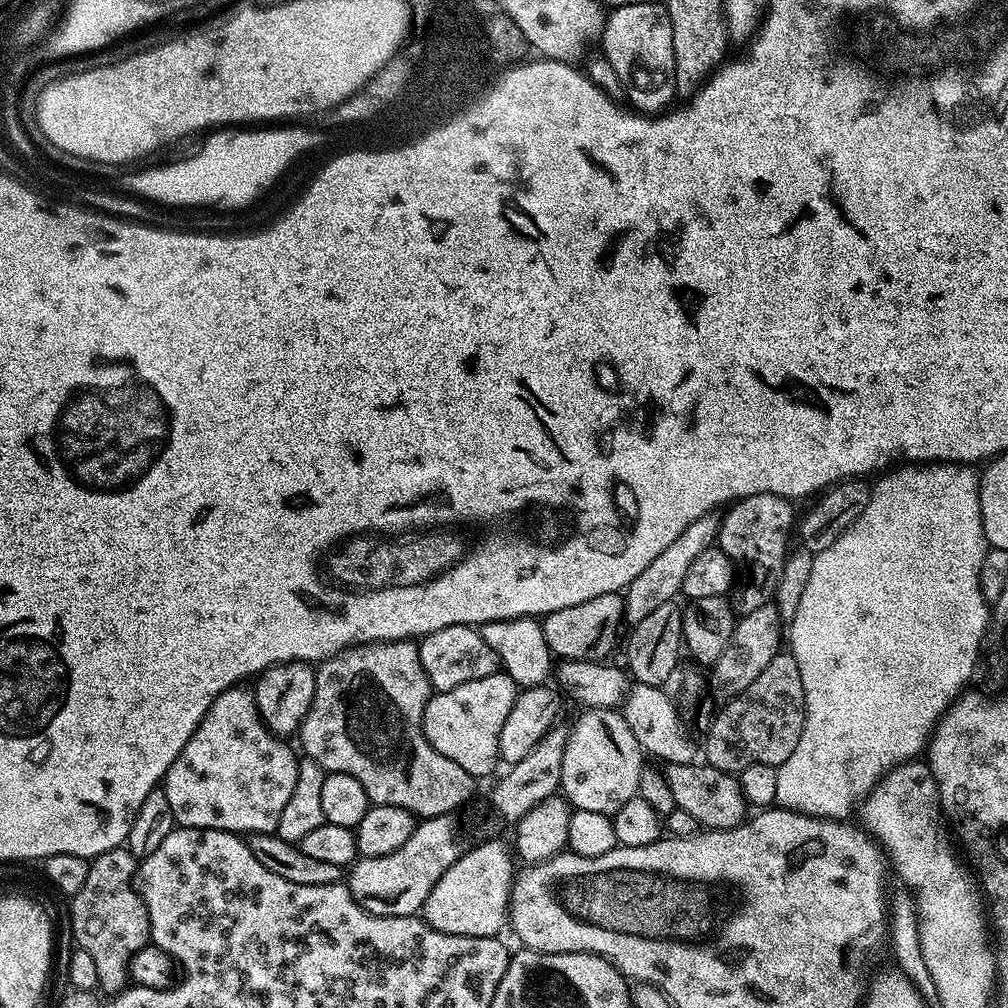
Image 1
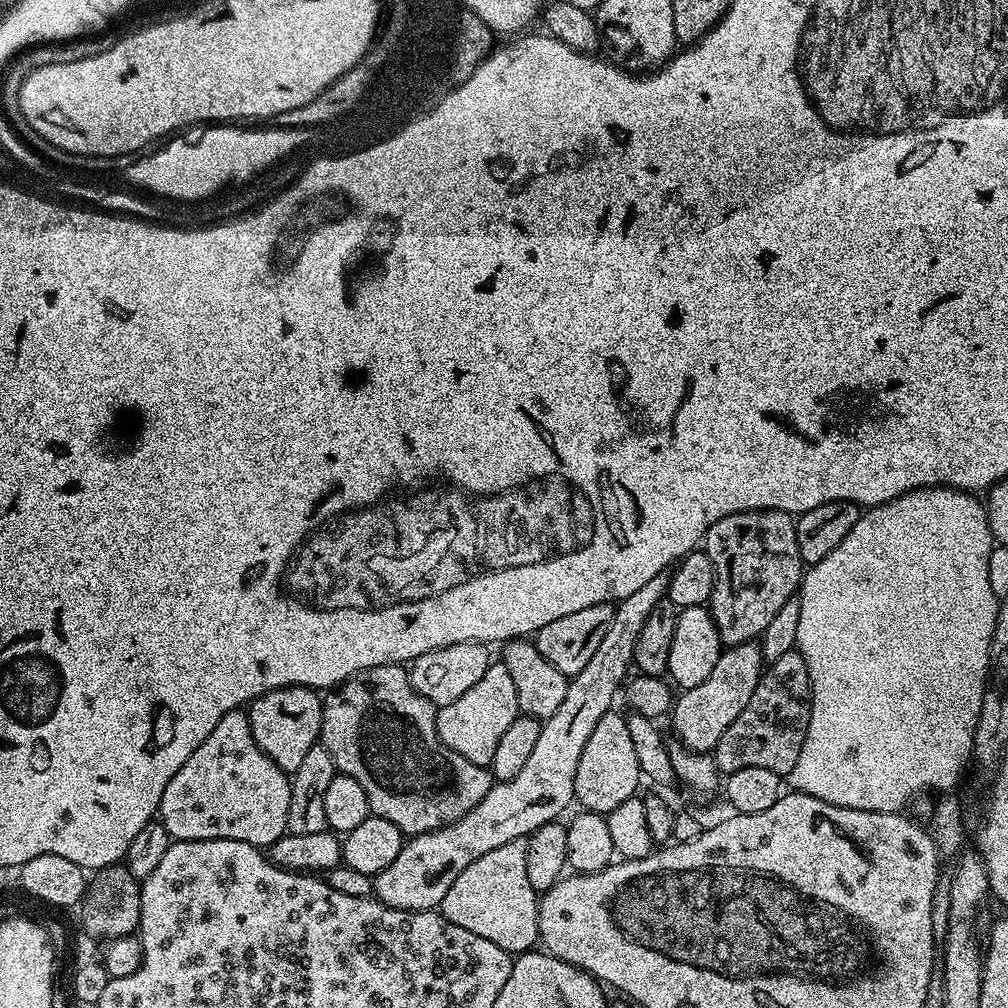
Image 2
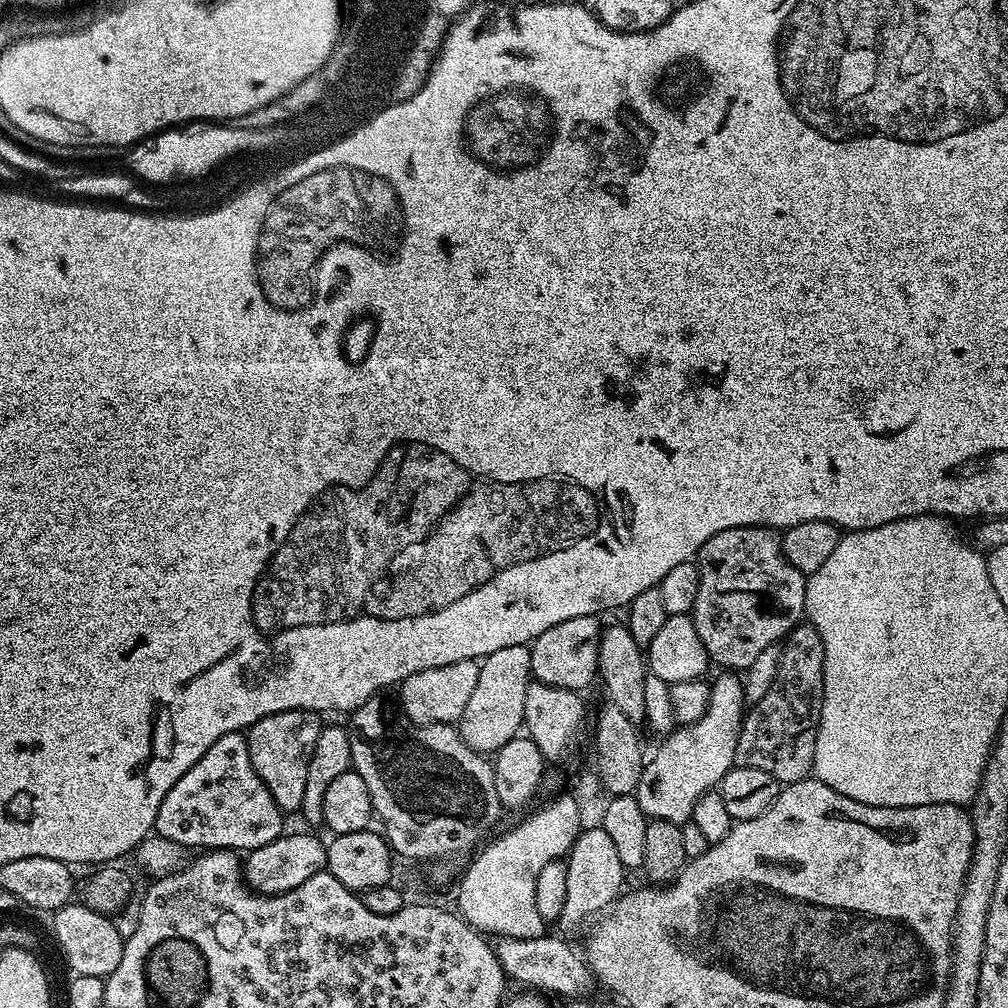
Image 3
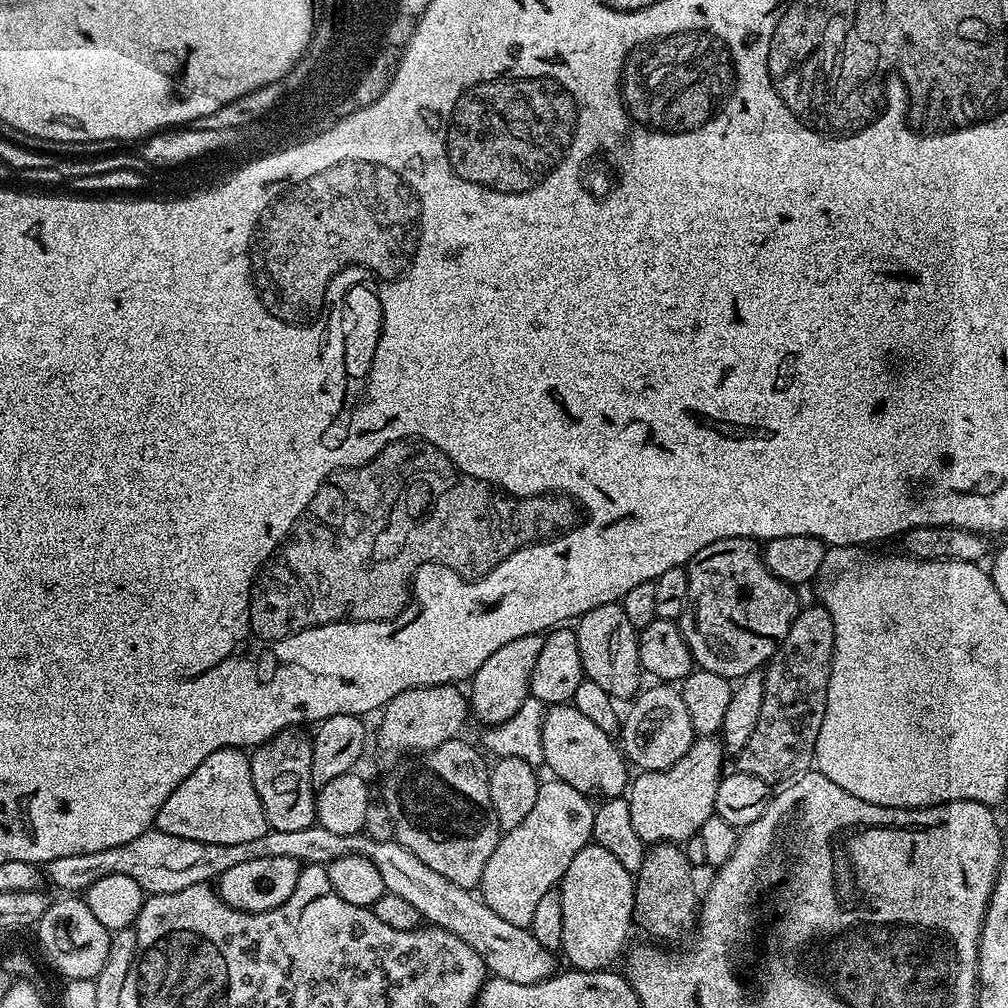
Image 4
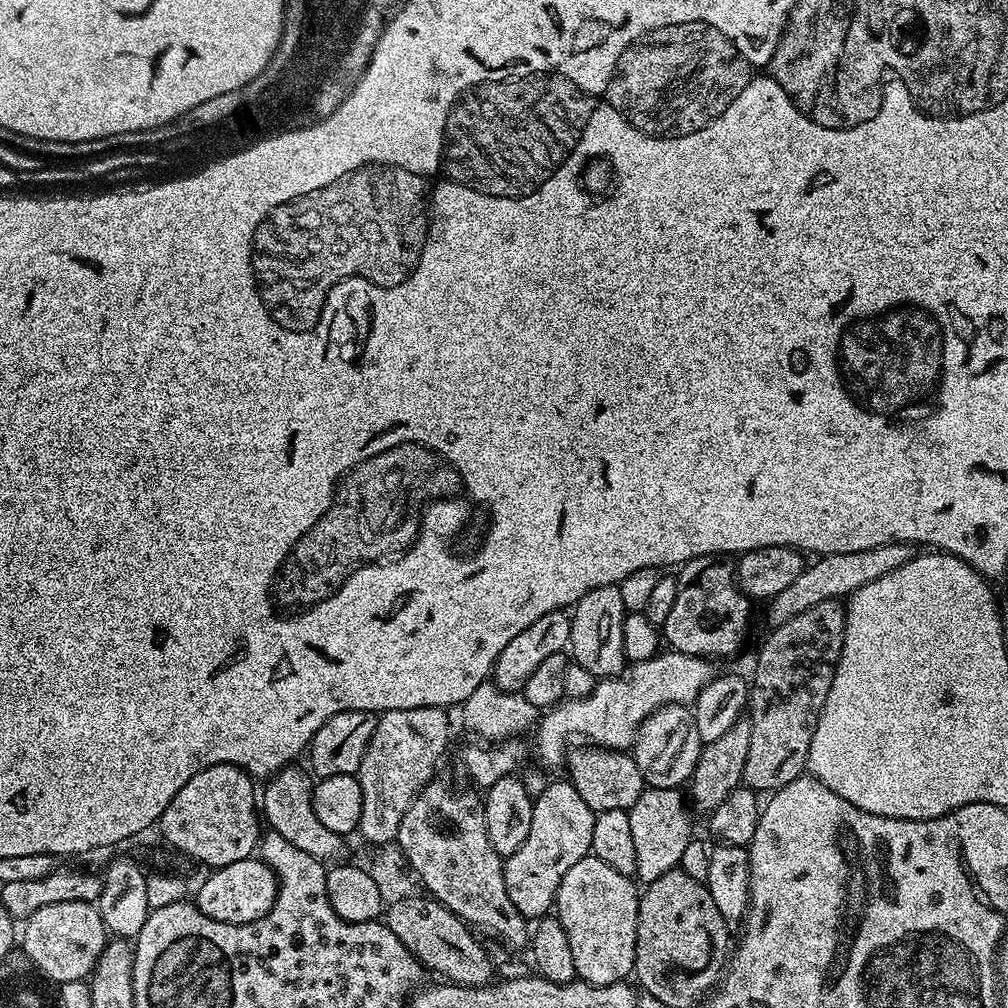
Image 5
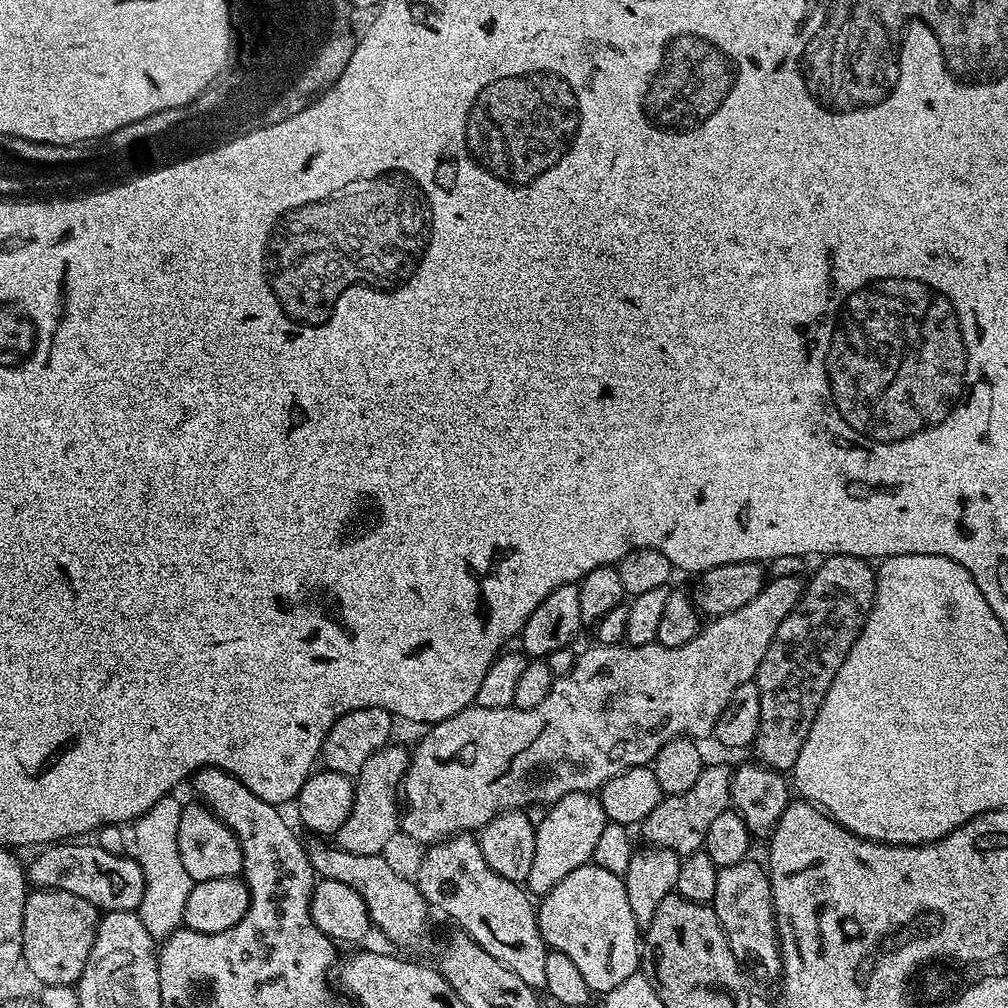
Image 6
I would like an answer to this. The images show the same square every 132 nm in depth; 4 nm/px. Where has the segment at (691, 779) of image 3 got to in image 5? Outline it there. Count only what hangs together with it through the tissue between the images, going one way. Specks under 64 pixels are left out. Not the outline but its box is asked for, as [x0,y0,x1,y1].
[627,787,694,886]

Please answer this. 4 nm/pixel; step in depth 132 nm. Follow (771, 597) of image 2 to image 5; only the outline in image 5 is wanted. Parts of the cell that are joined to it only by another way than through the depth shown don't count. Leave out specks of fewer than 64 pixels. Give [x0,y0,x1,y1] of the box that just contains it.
[662,556,754,658]

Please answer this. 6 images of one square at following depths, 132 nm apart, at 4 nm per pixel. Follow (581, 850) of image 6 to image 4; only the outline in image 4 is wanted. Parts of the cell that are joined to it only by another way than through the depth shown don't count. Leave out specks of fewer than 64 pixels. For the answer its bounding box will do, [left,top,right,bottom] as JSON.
[478,779,596,928]

